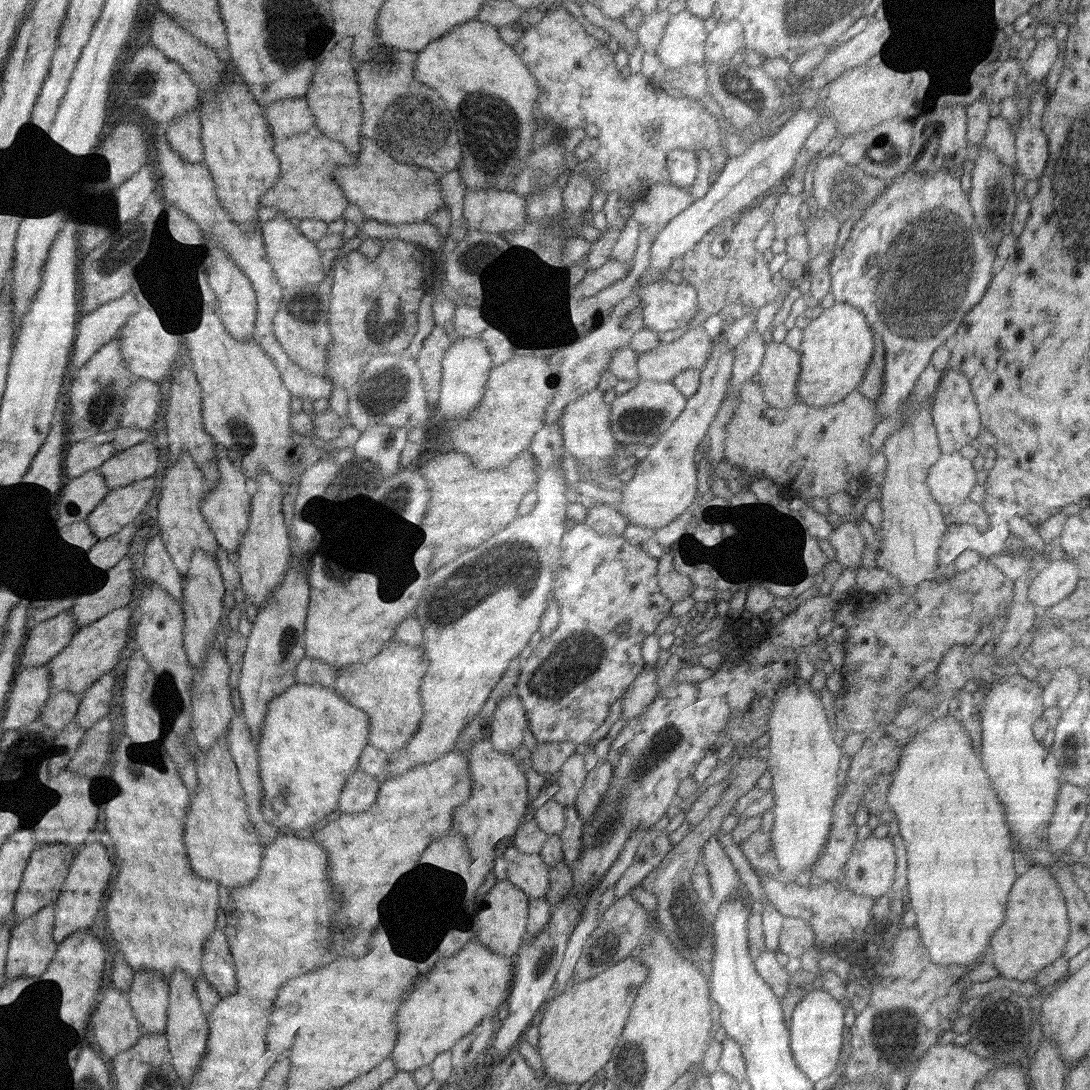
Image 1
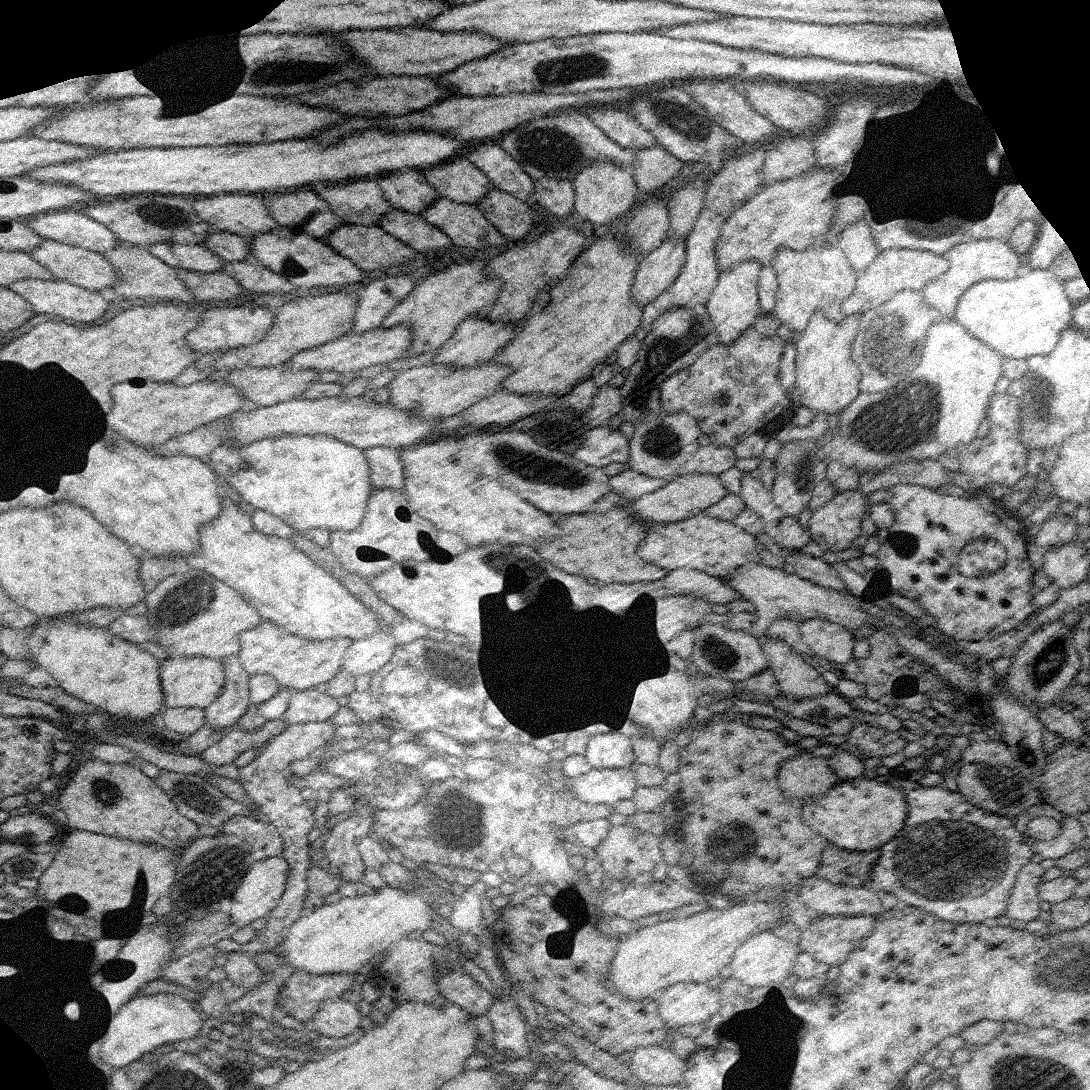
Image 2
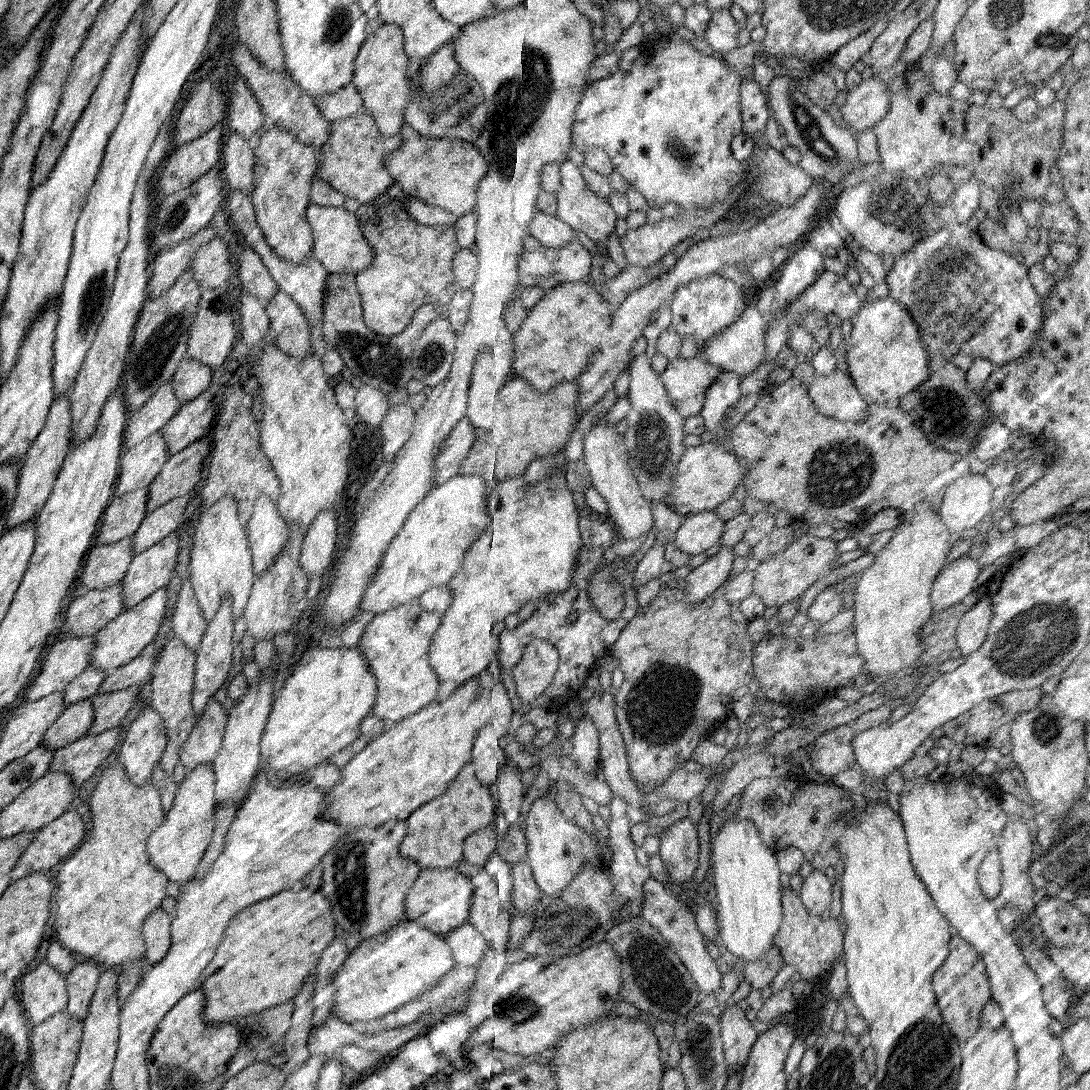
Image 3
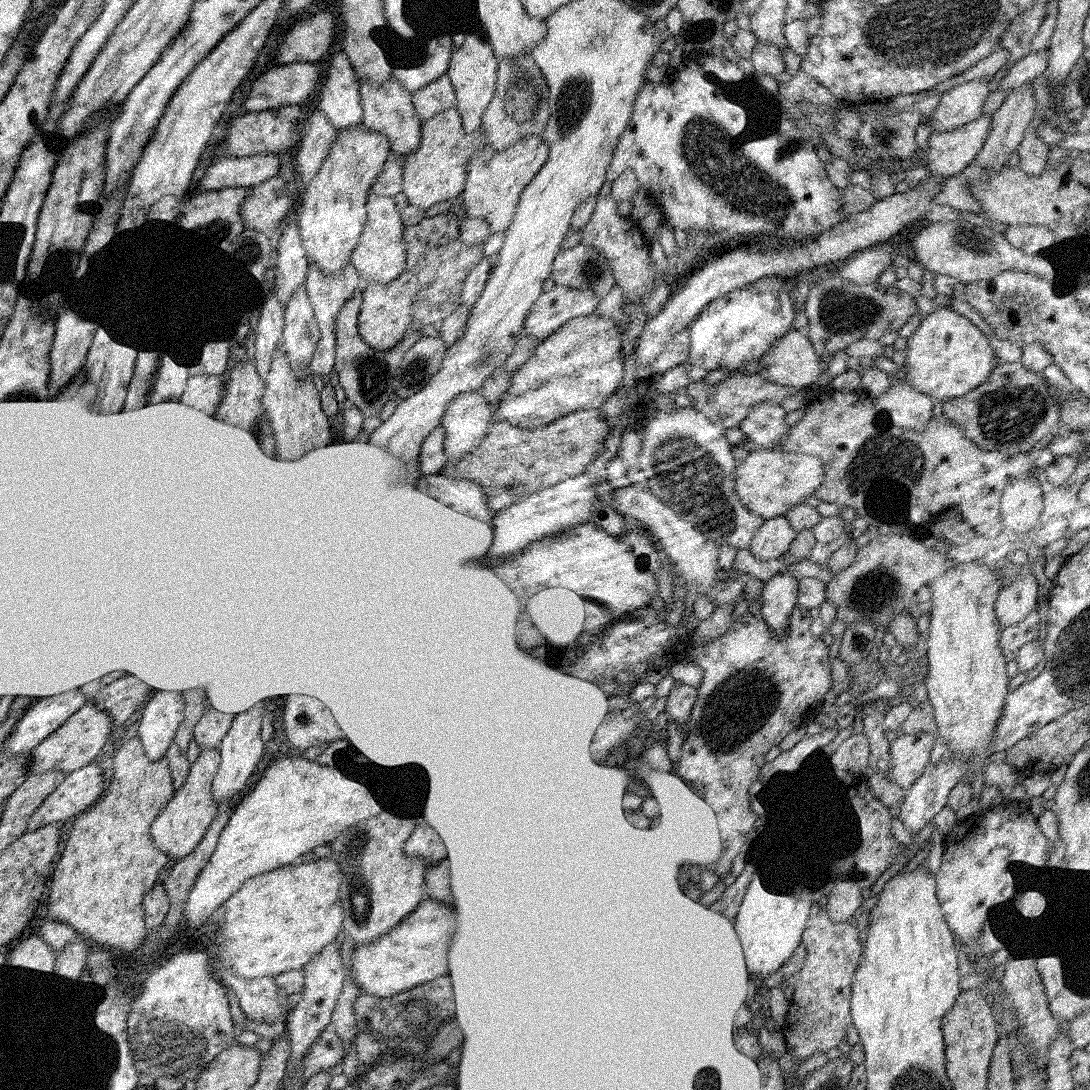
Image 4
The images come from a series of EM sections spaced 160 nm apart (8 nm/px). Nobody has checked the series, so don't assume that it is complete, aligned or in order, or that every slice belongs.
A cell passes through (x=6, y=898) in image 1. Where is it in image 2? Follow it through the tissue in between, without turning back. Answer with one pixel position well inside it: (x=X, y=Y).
(x=75, y=229)

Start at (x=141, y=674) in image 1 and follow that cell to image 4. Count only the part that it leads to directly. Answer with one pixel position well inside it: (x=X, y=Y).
(x=161, y=719)

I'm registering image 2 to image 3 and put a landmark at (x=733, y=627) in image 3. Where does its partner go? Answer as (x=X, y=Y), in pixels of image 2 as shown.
(x=548, y=852)

